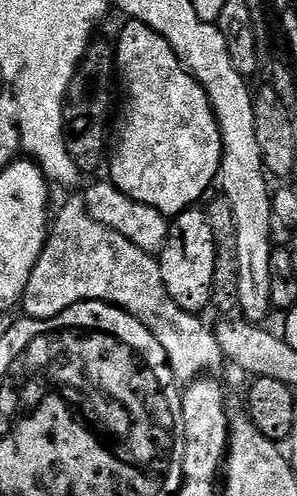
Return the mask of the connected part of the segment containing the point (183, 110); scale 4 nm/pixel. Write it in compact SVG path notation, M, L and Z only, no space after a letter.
M135 20L125 21L125 26L120 30L120 39L117 40L116 46L114 42L114 70L120 73L120 82L124 85L124 111L120 114L120 131L116 134L116 151L111 151L110 161L107 163L110 173L110 181L120 189L123 194L130 196L134 200L138 200L155 208L159 214L165 216L175 216L183 210L191 210L197 205L196 202L211 186L217 181L220 173L220 129L216 123L216 117L212 115L212 106L208 103L206 92L199 84L192 79L191 74L185 70L184 65L178 60L178 56L170 48L170 44L158 32L154 32L146 24Z

